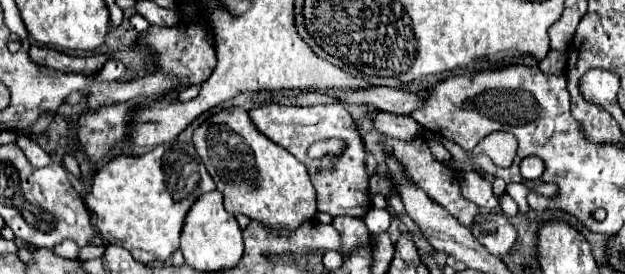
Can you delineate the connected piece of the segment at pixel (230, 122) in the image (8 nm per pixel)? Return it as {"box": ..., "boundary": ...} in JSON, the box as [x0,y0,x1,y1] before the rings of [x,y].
{"box":[192,106,316,230],"boundary":[[[232,106],[210,116],[194,132],[192,142],[222,192],[224,208],[230,214],[244,214],[266,226],[286,226],[288,230],[296,230],[316,216],[316,190],[306,166],[288,150],[264,138],[244,108]]]}

